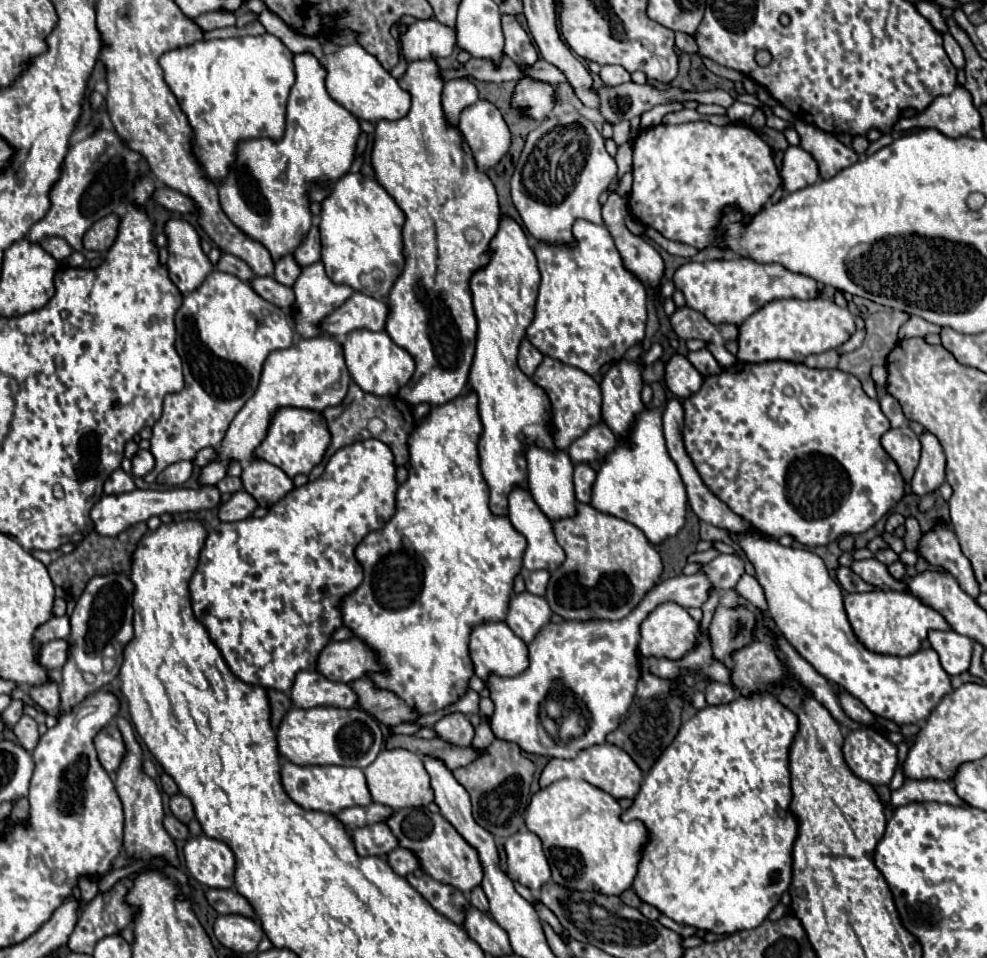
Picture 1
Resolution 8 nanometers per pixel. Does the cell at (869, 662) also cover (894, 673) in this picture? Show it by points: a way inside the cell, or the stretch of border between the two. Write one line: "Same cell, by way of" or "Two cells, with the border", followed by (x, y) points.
Same cell, by way of (882, 666)

